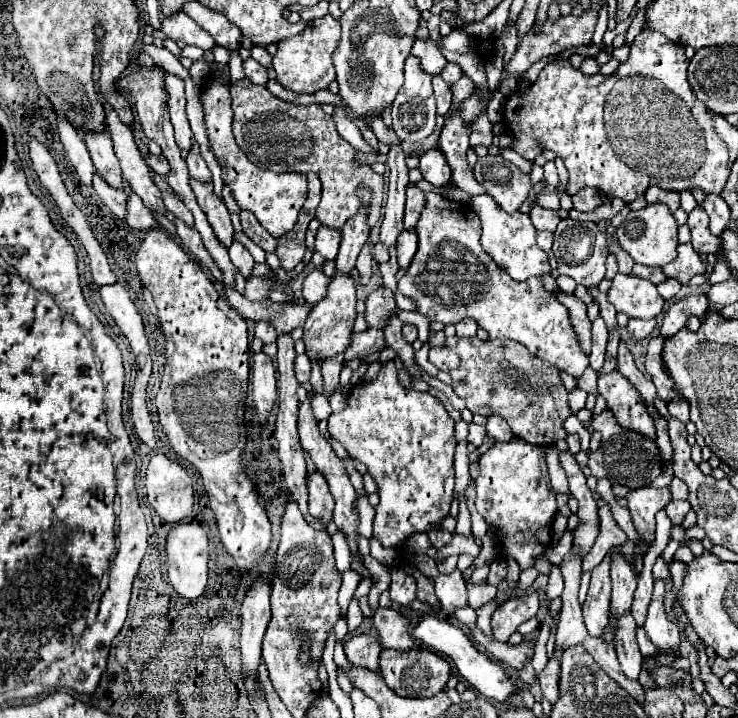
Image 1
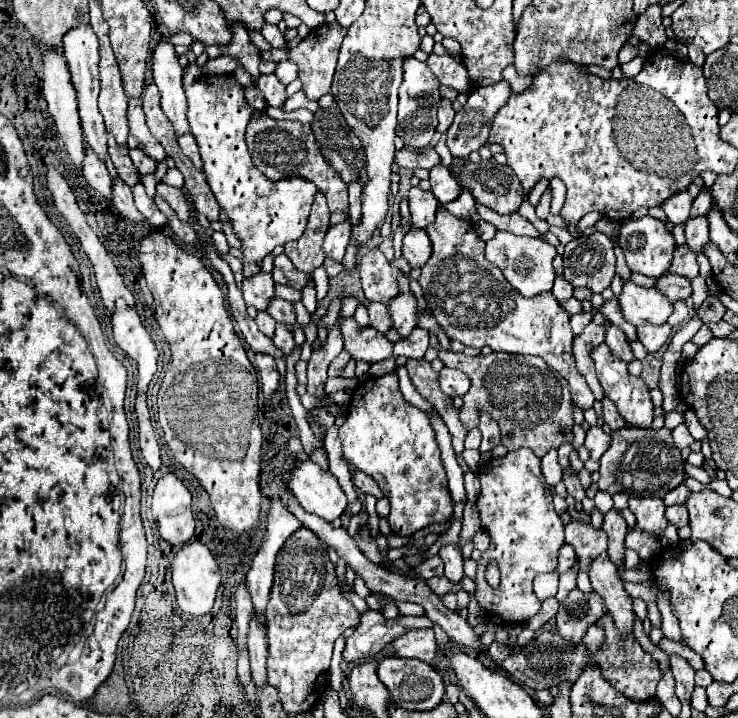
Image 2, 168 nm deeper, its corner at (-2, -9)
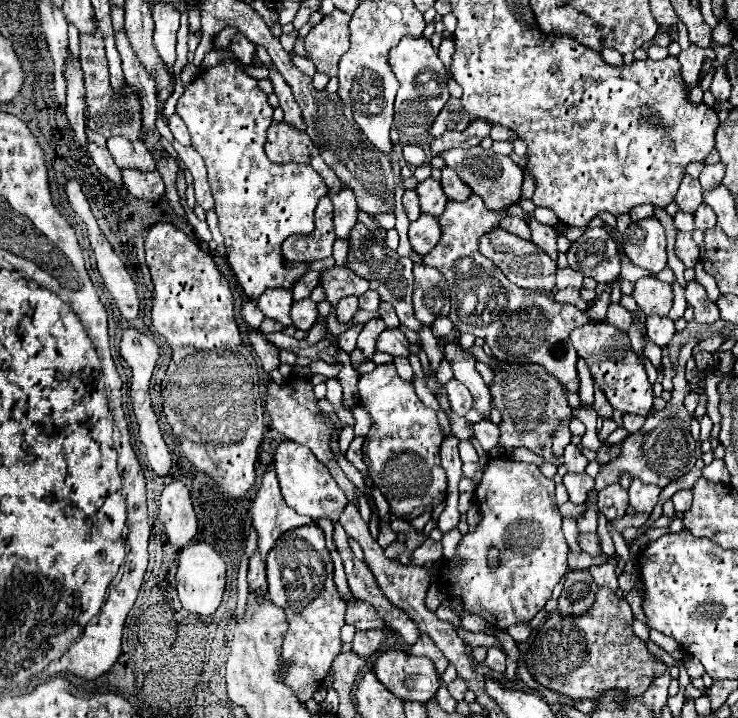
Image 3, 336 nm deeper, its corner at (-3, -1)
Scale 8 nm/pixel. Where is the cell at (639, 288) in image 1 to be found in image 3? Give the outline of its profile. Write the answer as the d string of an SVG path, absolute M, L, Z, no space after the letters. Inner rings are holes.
M640 278L636 282L636 288L632 292L638 306L650 316L666 316L672 308L672 286L666 282L660 282L658 278Z

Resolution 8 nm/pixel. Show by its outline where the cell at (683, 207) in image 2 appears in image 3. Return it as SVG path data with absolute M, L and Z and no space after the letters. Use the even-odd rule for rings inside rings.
M684 176L682 184L680 184L680 190L676 194L676 202L680 206L682 212L688 212L688 214L694 214L696 208L702 204L702 188L700 188L700 182L692 176Z

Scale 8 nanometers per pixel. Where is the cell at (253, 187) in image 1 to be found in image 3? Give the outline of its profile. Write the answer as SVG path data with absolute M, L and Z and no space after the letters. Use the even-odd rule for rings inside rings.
M228 58L214 68L200 72L200 76L186 86L184 96L176 104L176 114L188 126L192 148L204 158L208 168L214 212L218 216L218 228L226 246L226 260L238 280L238 286L250 300L260 298L270 288L292 290L292 286L306 274L308 262L290 264L284 260L282 242L292 234L310 236L314 232L314 210L318 200L326 194L324 180L310 166L294 162L272 164L264 154L262 142L266 142L266 130L272 124L272 112L274 110L268 104L268 96L258 88L258 82L250 78L238 62Z

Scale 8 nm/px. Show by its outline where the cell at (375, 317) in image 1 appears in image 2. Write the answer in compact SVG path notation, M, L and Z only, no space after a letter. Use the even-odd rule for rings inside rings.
M407 292L407 294L399 294L391 298L387 304L387 310L389 310L391 324L397 330L397 334L401 338L409 336L411 330L417 326L417 302L413 294Z

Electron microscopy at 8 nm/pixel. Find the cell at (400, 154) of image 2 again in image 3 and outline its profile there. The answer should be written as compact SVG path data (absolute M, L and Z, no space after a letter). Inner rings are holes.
M474 146L470 150L462 150L462 148L448 150L442 158L452 170L458 172L458 176L472 188L472 192L484 200L484 204L490 210L500 210L504 206L516 204L520 200L522 170L510 160L510 156L502 156L492 150L484 150L482 146Z

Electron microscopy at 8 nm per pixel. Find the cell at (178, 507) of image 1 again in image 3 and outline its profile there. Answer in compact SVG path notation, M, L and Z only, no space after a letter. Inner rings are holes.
M174 480L164 488L160 498L160 522L174 548L184 548L198 534L196 512L184 482Z

